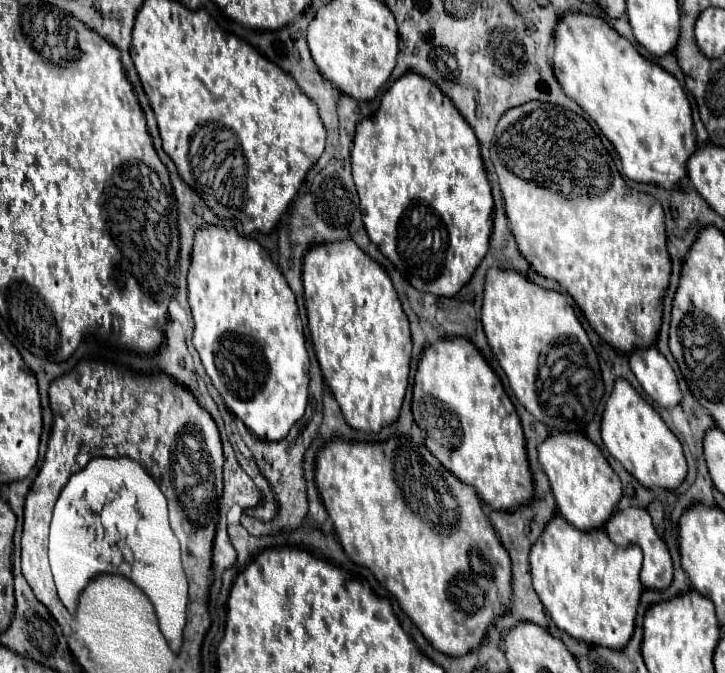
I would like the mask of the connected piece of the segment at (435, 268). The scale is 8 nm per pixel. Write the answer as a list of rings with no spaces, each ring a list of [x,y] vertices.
[[[408,72],[400,76],[384,92],[378,112],[356,128],[352,174],[370,240],[416,290],[454,298],[470,282],[488,252],[494,200],[474,130],[452,100],[420,74]]]

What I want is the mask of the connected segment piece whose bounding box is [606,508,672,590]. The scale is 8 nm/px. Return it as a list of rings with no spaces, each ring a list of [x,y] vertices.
[[[628,508],[628,510],[616,512],[606,524],[606,534],[618,546],[636,544],[636,546],[642,548],[644,564],[642,564],[640,578],[642,578],[644,588],[648,588],[648,590],[666,590],[672,584],[672,558],[670,558],[670,552],[668,552],[666,544],[664,544],[664,540],[656,534],[656,530],[652,526],[652,520],[650,520],[650,514],[646,510],[642,510],[642,508]]]

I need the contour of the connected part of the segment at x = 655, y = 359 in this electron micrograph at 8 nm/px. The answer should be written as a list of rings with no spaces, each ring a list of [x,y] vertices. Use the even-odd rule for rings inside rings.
[[[656,346],[634,350],[630,354],[630,368],[636,374],[644,392],[662,408],[674,408],[682,400],[678,378],[668,360]]]

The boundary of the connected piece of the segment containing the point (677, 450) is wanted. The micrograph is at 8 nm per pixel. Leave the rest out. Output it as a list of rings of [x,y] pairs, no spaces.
[[[616,380],[602,416],[602,440],[608,452],[644,486],[676,490],[688,472],[680,440],[670,432],[660,414],[626,382]]]

